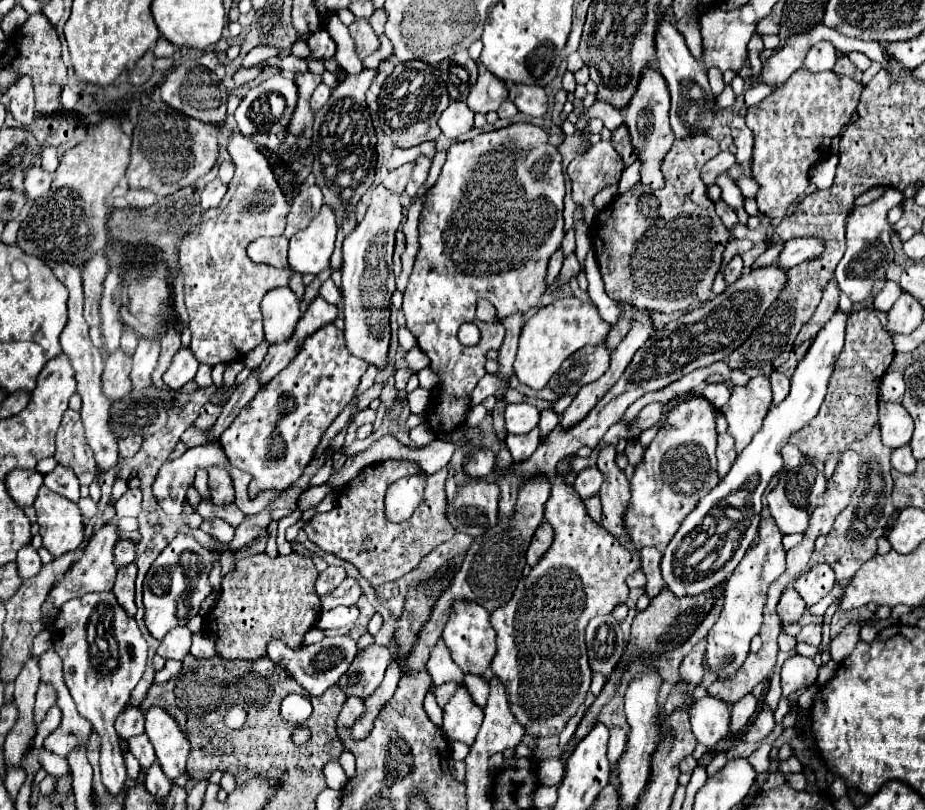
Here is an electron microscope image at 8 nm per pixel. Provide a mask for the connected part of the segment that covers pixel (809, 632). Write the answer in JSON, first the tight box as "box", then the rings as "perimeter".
{"box":[795,623,821,645],"perimeter":[[[809,623],[801,629],[801,633],[795,637],[797,643],[809,643],[809,645],[821,645],[821,627],[817,623]]]}

